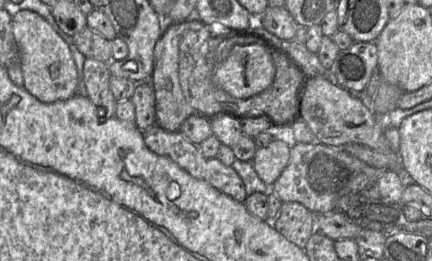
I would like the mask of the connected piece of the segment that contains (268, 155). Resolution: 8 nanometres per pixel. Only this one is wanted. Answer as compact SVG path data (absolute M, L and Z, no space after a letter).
M277 134L264 148L257 148L251 161L259 178L268 186L278 179L290 159L291 142L286 134Z

